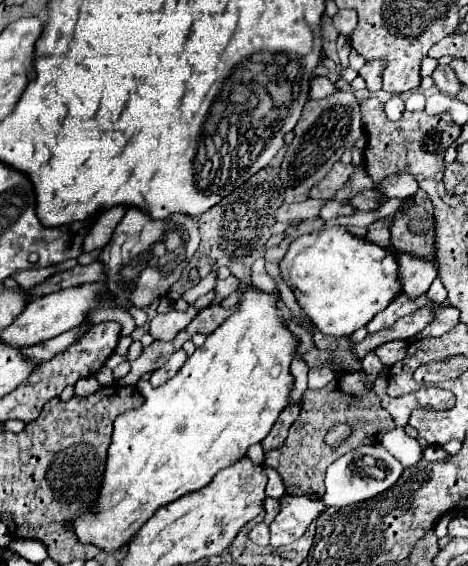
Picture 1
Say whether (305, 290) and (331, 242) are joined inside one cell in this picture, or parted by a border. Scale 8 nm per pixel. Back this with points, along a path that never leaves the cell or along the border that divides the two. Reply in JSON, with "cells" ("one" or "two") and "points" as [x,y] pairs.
{"cells":"one","points":[[323,266]]}

